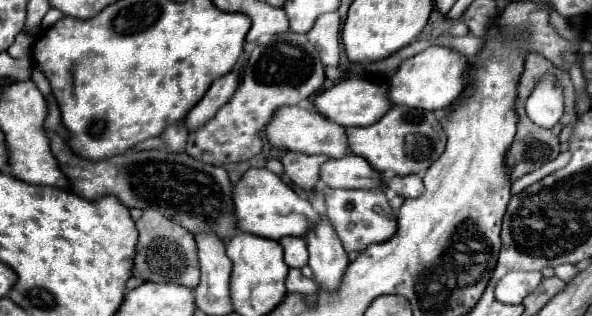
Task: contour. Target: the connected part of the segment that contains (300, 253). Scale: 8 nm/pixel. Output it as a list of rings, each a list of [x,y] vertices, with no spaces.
[[[283,237],[279,243],[281,243],[283,249],[285,249],[285,263],[287,263],[289,267],[301,269],[301,267],[307,265],[309,253],[307,253],[307,243],[305,243],[305,239],[301,239],[301,237]]]

